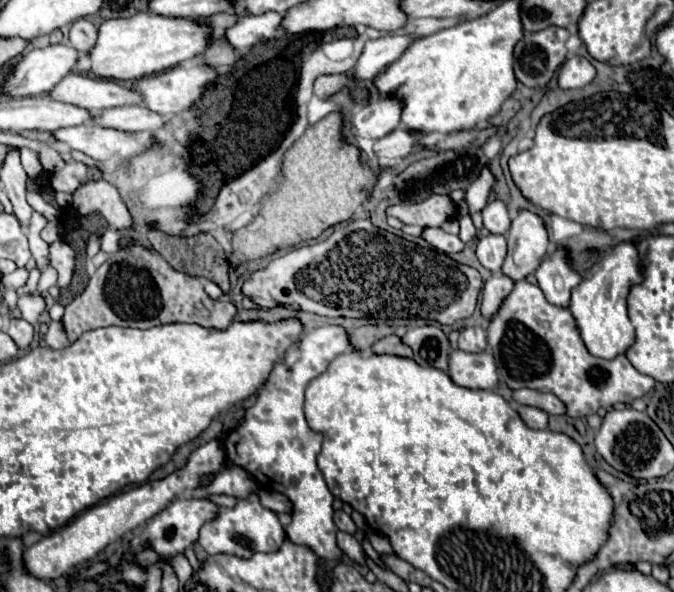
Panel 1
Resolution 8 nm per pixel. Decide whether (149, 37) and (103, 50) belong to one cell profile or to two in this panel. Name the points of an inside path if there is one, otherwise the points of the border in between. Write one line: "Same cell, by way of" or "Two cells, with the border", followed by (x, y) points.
Same cell, by way of (126, 41)

